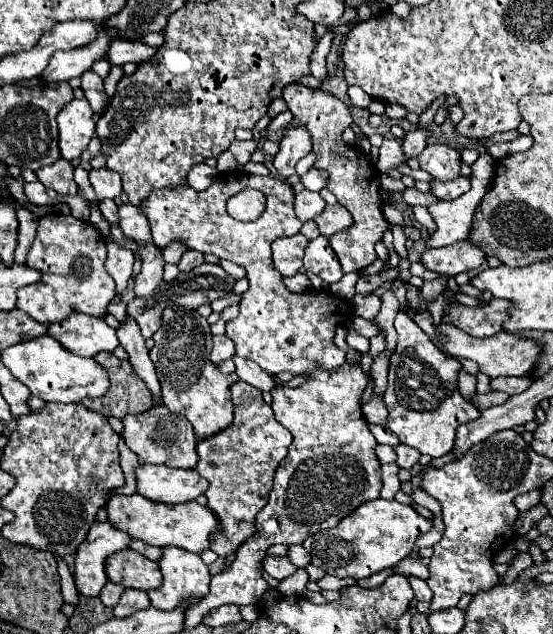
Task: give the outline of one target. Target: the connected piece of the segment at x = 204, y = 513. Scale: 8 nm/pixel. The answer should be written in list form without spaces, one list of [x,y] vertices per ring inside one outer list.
[[[116,494],[106,504],[108,522],[116,528],[126,532],[132,540],[142,540],[150,546],[178,546],[190,552],[200,554],[202,550],[210,548],[210,534],[218,530],[218,520],[214,512],[198,502],[184,502],[184,504],[160,504],[152,502],[140,494],[122,496]]]

